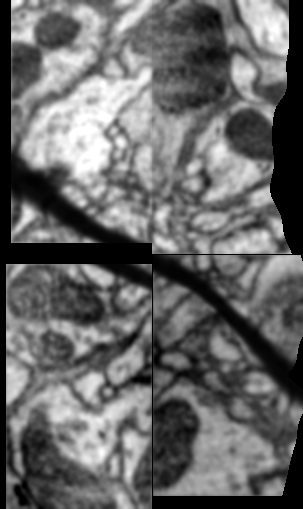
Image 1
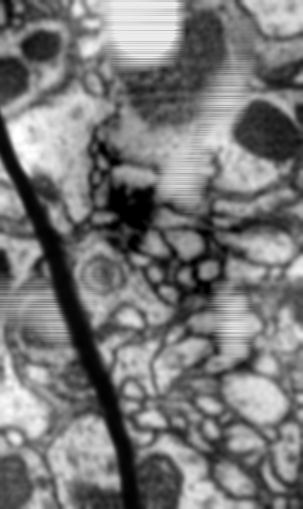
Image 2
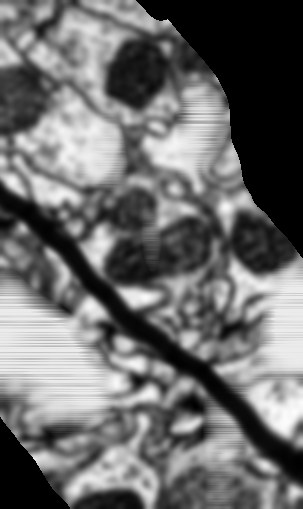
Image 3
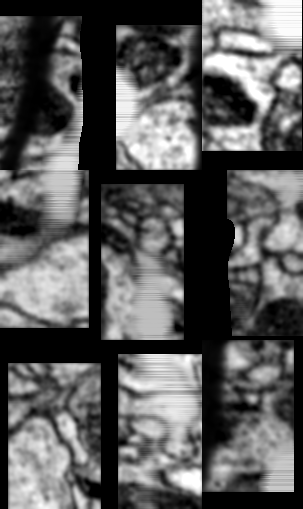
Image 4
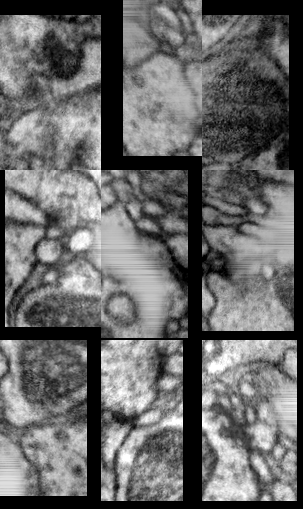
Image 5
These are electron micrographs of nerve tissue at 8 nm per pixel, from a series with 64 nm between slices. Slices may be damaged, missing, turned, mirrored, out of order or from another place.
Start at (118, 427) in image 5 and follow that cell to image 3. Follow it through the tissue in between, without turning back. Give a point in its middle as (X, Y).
(46, 191)

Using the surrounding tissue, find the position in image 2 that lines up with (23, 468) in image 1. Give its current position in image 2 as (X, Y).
(69, 502)

